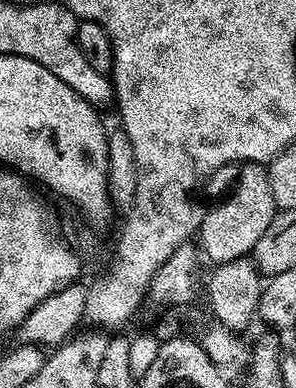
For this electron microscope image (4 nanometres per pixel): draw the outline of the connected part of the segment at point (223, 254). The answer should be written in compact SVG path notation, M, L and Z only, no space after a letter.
M240 159L231 164L231 171L236 180L229 185L225 195L218 196L213 203L205 202L201 206L200 216L194 228L195 242L203 258L208 258L212 267L237 262L244 256L250 241L258 237L262 225L266 225L273 212L270 205L270 185L266 181L266 173L261 164Z

